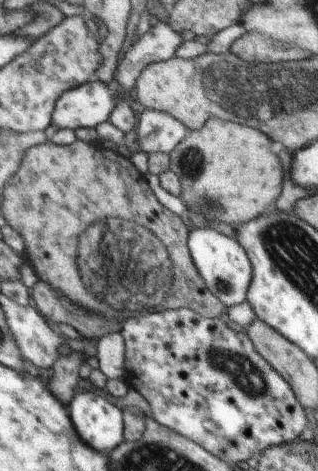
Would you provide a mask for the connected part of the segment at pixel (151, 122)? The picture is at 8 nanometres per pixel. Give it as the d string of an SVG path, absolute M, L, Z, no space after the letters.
M145 110L137 119L136 143L144 153L169 154L186 137L188 129L180 120L158 110Z

